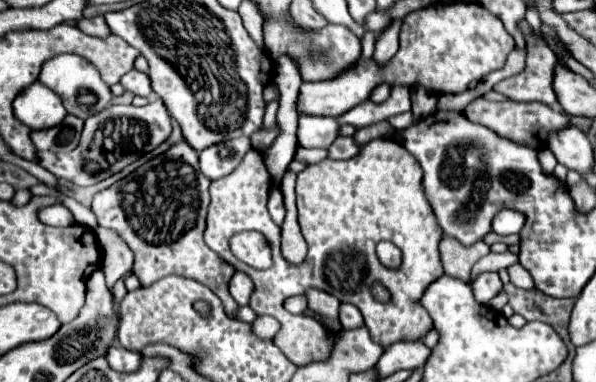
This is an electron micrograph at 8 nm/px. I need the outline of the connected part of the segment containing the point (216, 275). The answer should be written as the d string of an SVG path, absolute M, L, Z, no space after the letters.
M187 142L173 144L167 152L151 158L127 178L95 194L91 210L99 226L117 230L135 254L133 274L143 286L177 274L211 288L223 302L227 316L235 318L237 306L227 284L235 268L219 258L205 242L205 214L209 206L209 178L199 170L197 152Z

